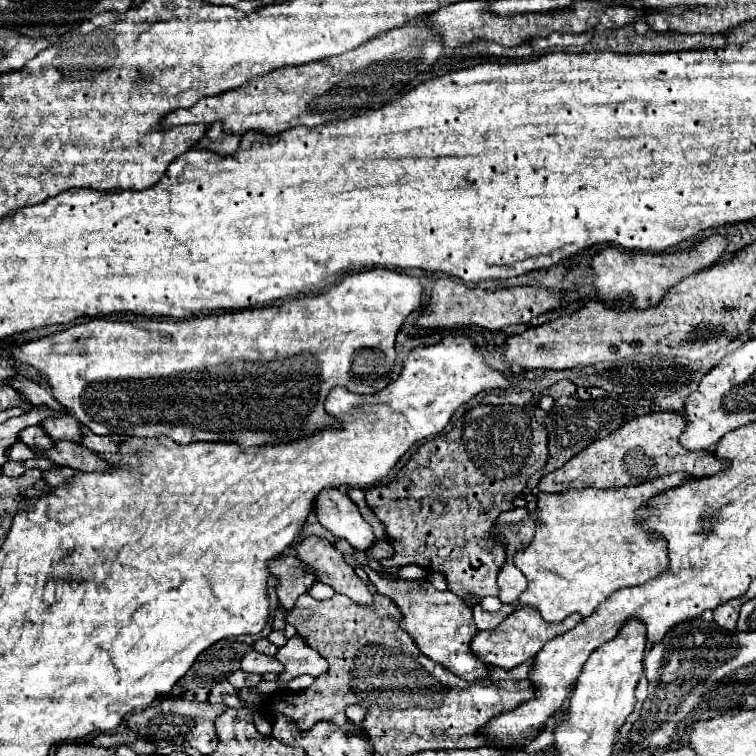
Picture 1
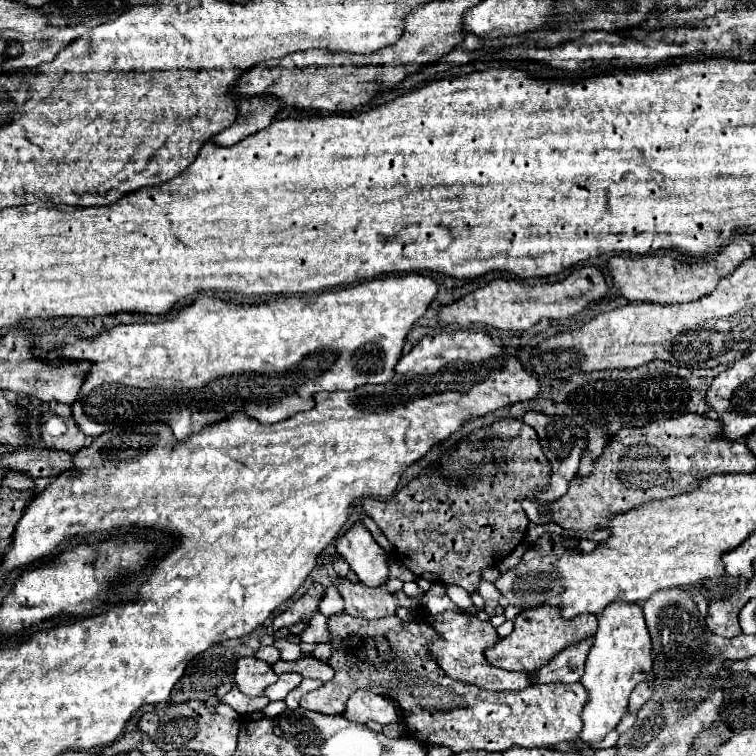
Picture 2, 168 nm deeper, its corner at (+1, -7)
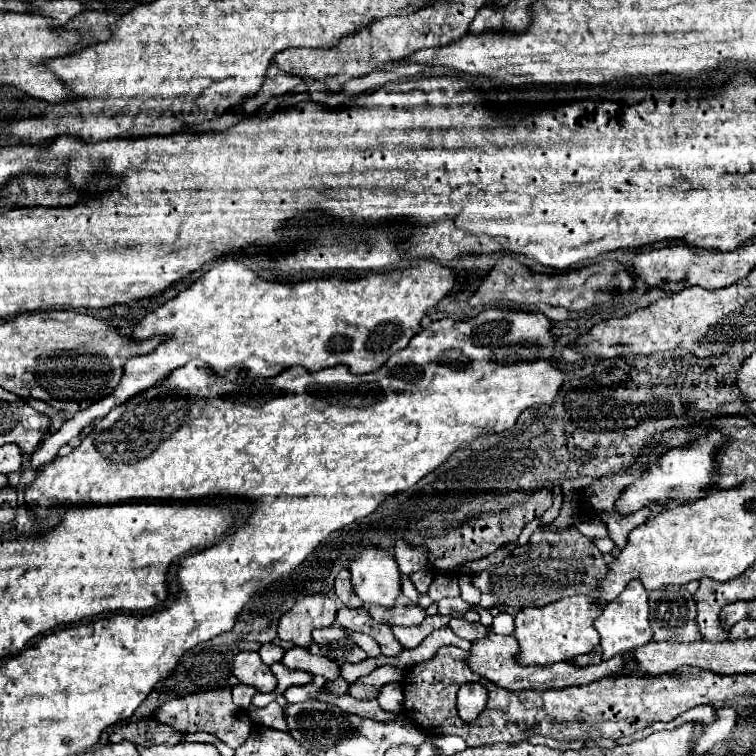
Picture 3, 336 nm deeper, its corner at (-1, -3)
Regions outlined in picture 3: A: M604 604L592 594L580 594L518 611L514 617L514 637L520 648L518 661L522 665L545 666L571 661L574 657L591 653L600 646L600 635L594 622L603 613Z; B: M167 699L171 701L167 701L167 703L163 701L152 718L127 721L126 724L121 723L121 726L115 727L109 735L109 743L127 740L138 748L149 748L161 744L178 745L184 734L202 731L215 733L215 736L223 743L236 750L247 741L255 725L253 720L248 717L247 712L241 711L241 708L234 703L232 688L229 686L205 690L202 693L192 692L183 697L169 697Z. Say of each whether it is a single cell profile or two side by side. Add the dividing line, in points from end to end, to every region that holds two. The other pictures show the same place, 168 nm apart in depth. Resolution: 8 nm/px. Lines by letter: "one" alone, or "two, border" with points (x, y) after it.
A: one
B: two, border (152, 717), (170, 724), (184, 733)

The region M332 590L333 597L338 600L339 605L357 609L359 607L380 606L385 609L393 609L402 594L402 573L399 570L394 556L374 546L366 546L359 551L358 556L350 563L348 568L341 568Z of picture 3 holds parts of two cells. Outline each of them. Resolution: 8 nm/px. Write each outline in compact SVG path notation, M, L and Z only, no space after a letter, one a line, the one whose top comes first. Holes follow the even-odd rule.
M366 546L350 563L354 595L368 606L380 606L393 609L402 594L402 573L394 556L374 546Z
M341 568L338 574L332 586L332 590L335 589L335 593L332 593L332 595L338 600L339 605L350 607L351 609L364 606L359 597L354 595L348 568Z

